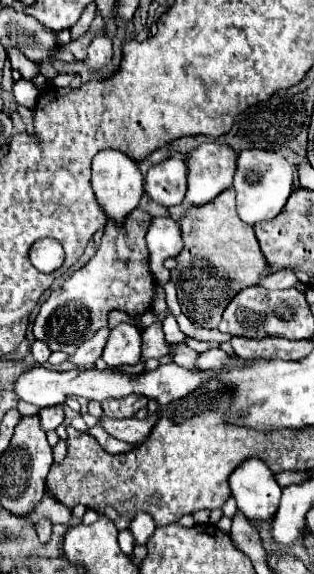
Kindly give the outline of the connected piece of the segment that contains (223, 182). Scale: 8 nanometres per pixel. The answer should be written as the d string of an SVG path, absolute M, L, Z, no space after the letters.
M206 142L188 156L188 192L184 206L202 206L232 186L236 152L228 144Z

